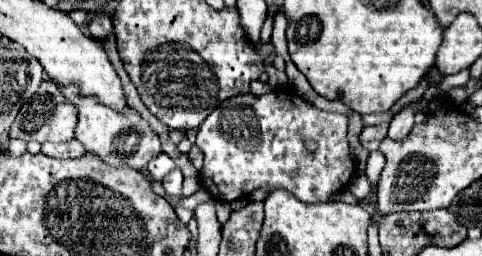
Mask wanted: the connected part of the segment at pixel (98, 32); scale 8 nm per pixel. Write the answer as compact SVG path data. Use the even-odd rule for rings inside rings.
M94 16L94 18L90 20L88 28L90 28L90 36L92 36L92 38L104 40L104 38L110 34L110 30L112 30L112 20L110 20L108 16Z

